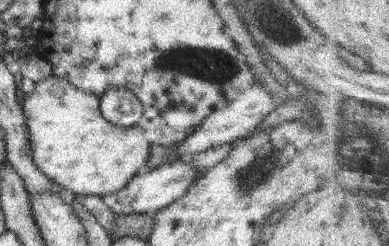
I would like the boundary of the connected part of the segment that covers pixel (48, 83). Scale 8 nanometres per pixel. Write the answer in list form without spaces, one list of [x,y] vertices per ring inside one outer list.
[[[54,74],[35,82],[31,93],[24,96],[21,103],[26,126],[28,127],[29,145],[34,164],[48,178],[76,195],[107,195],[123,189],[128,181],[145,169],[150,154],[151,142],[145,137],[144,129],[136,124],[129,127],[114,125],[100,114],[100,99],[92,93],[83,91],[67,80]]]

